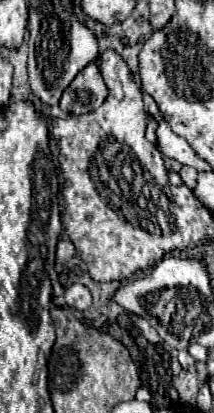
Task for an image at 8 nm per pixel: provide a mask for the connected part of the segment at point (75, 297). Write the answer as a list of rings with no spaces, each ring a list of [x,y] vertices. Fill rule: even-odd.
[[[78,283],[72,285],[72,287],[68,287],[62,297],[54,299],[56,307],[72,307],[72,309],[78,309],[78,311],[88,309],[90,303],[92,303],[90,291],[84,285],[78,285]]]

